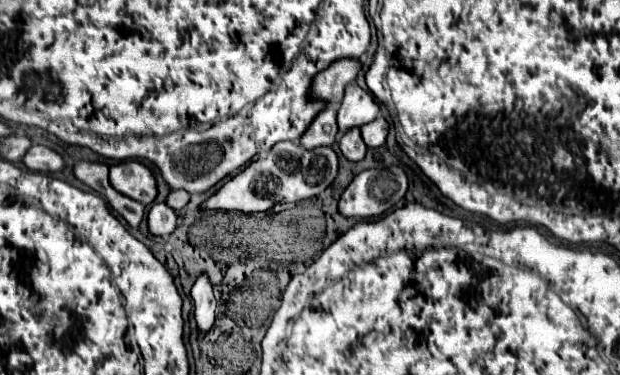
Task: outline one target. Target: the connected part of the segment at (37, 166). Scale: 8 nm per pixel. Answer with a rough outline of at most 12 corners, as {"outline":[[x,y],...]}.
{"outline":[[31,145],[23,155],[27,169],[55,173],[63,159],[53,149]]}

